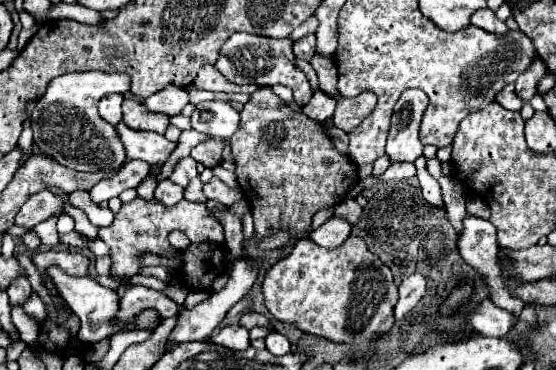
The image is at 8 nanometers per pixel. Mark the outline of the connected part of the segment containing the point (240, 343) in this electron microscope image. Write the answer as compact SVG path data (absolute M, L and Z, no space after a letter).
M226 325L220 329L220 333L210 337L212 343L228 347L232 351L242 351L250 347L250 339L248 339L248 329L240 327L240 325Z

